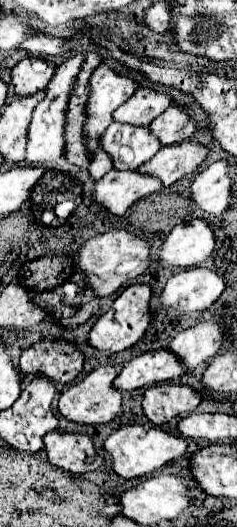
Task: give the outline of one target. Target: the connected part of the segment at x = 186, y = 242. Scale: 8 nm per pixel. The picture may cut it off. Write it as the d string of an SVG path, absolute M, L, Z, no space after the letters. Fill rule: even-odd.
M199 218L177 224L157 250L161 268L191 268L201 264L215 248L213 230Z

